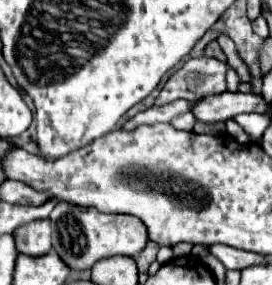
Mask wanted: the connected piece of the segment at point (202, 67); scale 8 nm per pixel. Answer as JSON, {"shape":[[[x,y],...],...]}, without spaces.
{"shape":[[[191,58],[187,60],[163,86],[153,106],[169,104],[177,98],[199,100],[203,96],[221,94],[227,90],[225,86],[227,64],[215,58]]]}

